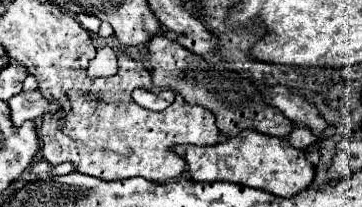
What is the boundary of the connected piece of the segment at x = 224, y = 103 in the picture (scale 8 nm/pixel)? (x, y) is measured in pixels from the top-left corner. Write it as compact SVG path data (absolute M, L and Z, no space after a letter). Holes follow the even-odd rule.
M153 37L147 43L149 49L149 69L153 71L153 87L165 87L175 93L179 93L185 103L189 105L201 105L213 111L217 117L217 127L223 135L235 137L243 129L253 129L263 135L273 135L273 137L287 137L293 131L293 123L275 107L265 105L261 99L249 99L247 93L257 93L251 85L245 81L239 81L237 77L241 73L227 71L215 67L211 61L187 51L181 47L177 41L171 37ZM235 101L235 105L233 105Z

